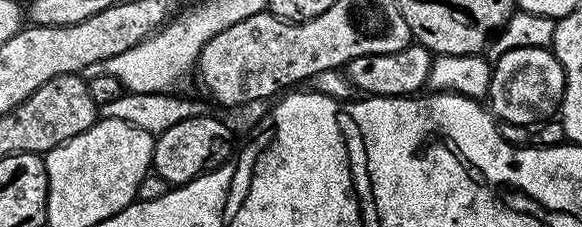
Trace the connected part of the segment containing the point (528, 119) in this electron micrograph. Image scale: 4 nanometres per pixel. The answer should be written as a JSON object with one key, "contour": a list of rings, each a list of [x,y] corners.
{"contour":[[[551,48],[546,49],[516,49],[513,53],[507,53],[502,55],[495,63],[492,65],[492,78],[490,79],[490,87],[488,88],[488,95],[486,98],[487,104],[492,104],[492,109],[501,118],[501,122],[507,123],[509,125],[523,125],[525,127],[531,127],[539,122],[547,121],[553,116],[560,108],[560,101],[564,98],[564,72],[562,67],[558,63],[556,54],[552,52]]]}

